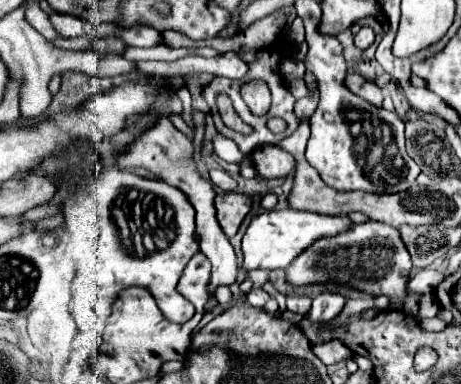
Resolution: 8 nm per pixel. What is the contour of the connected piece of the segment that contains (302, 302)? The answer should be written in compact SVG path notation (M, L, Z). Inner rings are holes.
M286 295L286 309L288 311L296 311L300 315L304 315L306 311L310 311L312 299L310 297L298 297L298 295Z

